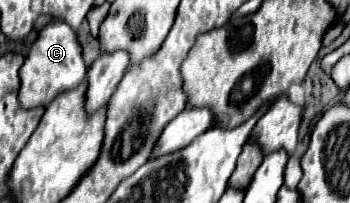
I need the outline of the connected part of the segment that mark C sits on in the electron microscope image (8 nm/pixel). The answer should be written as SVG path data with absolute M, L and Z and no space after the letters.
M52 20L44 28L40 28L36 42L32 44L24 66L20 68L20 104L24 108L48 106L58 94L64 90L76 88L86 78L86 66L82 60L82 46L78 42L78 34L66 26L62 20Z

